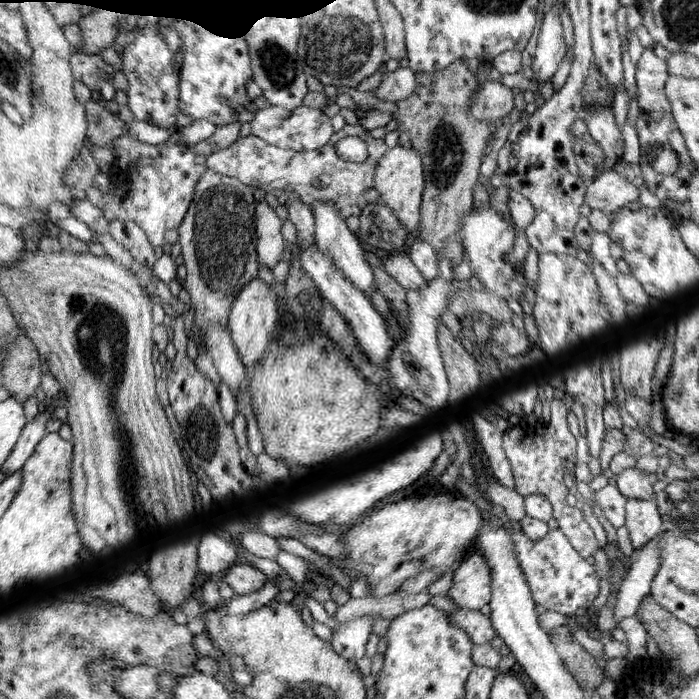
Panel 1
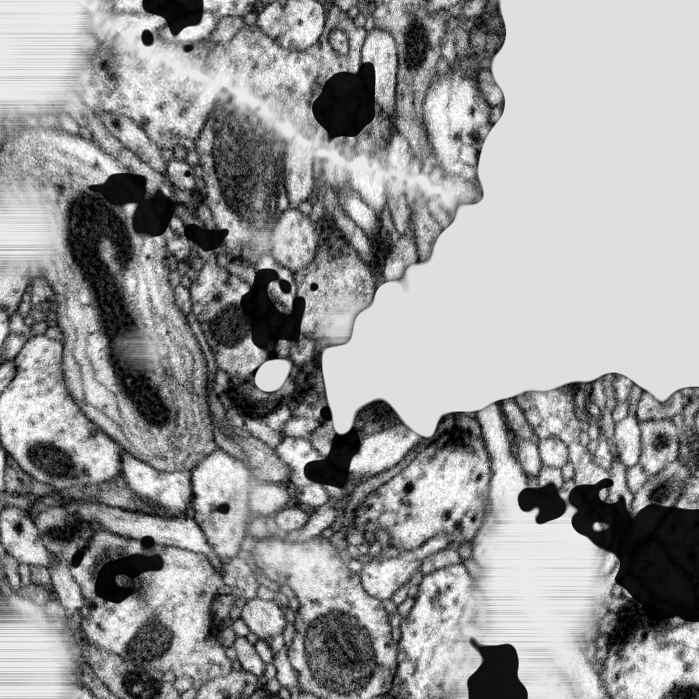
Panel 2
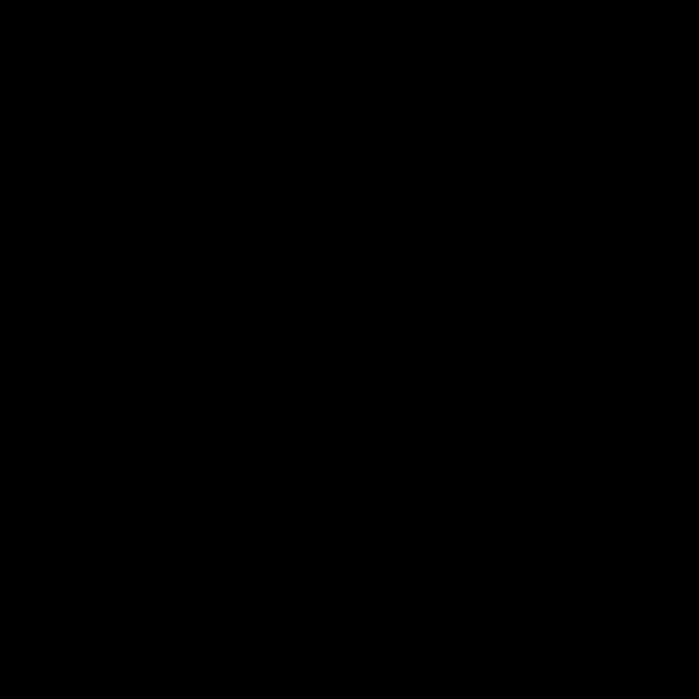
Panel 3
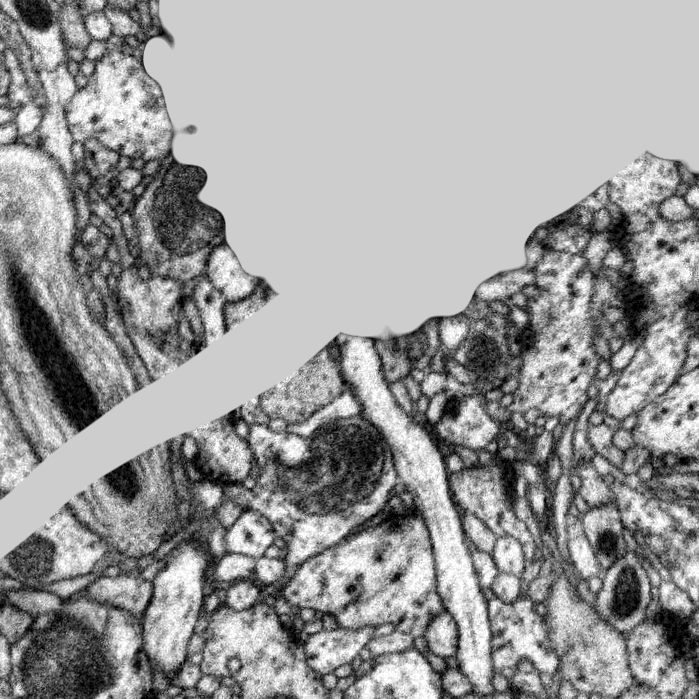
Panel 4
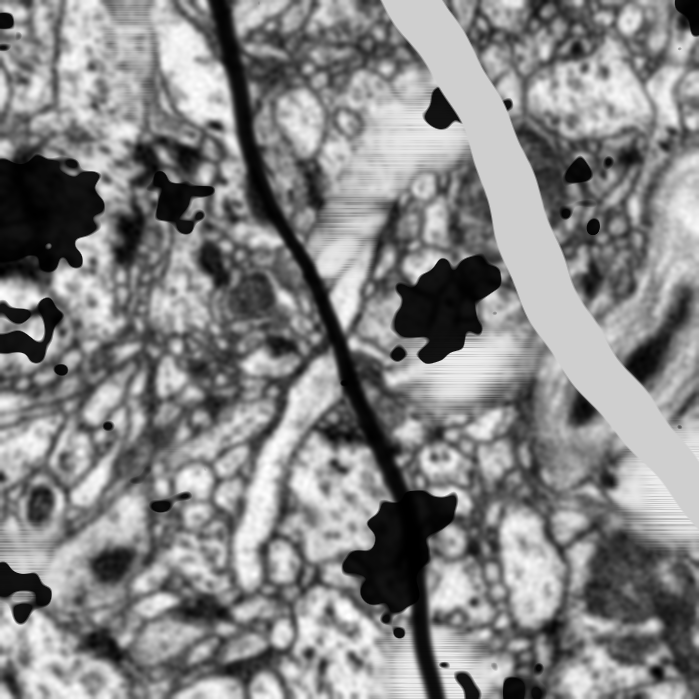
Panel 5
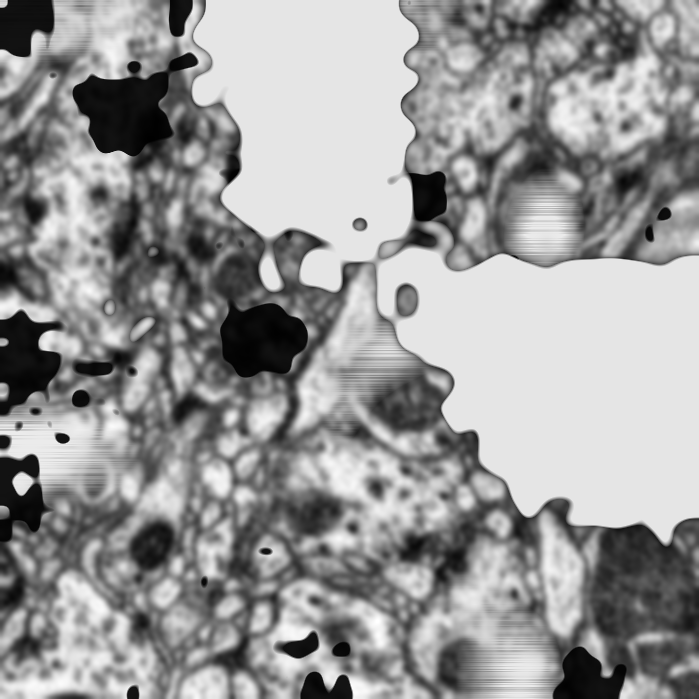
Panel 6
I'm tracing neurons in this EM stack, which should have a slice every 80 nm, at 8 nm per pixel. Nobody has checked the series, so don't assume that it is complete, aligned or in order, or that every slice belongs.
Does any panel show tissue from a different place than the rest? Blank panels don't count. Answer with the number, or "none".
none

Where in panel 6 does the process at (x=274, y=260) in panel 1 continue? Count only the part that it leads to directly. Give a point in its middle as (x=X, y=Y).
(x=472, y=229)

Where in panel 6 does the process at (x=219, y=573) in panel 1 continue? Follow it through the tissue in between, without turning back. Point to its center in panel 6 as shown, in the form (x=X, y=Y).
(x=488, y=487)

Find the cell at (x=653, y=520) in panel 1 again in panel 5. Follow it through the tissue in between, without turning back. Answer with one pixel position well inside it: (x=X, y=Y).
(x=70, y=458)

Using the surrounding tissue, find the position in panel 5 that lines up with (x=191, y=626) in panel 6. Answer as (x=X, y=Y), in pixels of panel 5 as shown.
(x=185, y=640)

